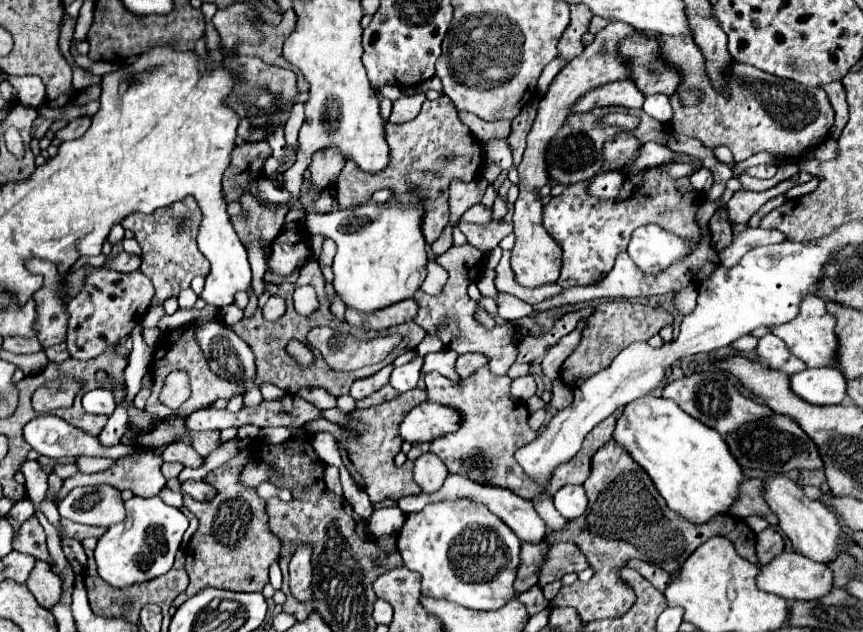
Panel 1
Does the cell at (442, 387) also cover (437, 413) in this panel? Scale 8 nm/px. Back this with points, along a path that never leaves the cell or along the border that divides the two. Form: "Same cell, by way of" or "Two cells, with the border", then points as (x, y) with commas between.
Two cells, with the border (427, 400), (453, 407), (453, 410), (458, 410), (462, 414), (463, 419), (458, 431), (444, 435), (442, 438), (434, 439), (430, 443)

